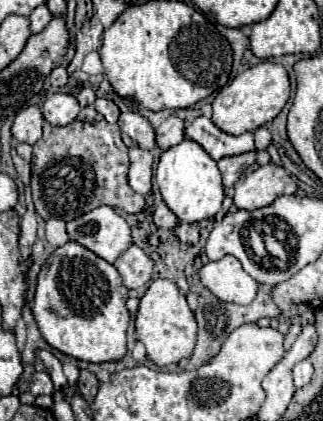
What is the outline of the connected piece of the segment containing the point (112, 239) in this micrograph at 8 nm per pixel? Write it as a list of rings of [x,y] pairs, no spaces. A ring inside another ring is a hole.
[[[101,205],[67,223],[69,239],[87,247],[97,257],[113,263],[131,245],[127,221],[111,207]]]

